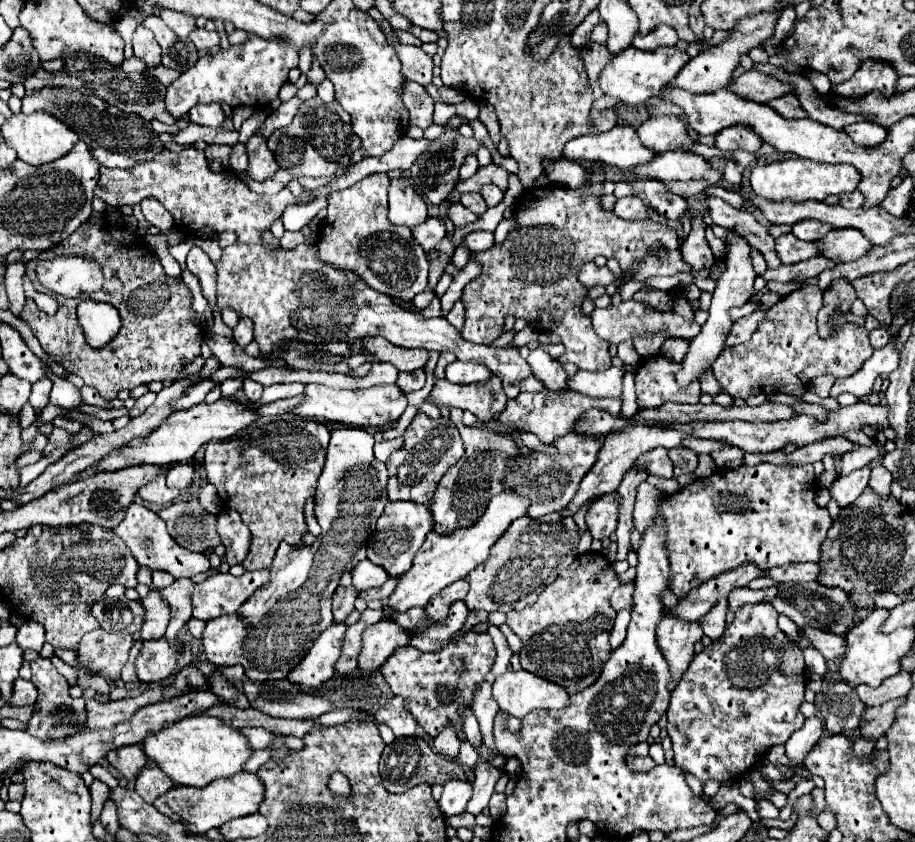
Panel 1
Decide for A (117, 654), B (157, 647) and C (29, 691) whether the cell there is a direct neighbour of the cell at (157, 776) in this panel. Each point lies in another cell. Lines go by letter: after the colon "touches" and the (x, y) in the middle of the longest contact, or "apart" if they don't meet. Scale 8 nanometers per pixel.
A: apart
B: apart
C: apart

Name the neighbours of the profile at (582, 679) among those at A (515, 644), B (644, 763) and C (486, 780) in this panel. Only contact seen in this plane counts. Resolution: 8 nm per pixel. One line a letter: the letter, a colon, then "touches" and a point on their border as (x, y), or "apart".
A: touches (515, 635)
B: apart
C: apart

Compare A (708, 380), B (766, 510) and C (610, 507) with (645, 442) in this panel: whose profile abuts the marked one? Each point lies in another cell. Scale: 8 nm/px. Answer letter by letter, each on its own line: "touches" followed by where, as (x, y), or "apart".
A: apart
B: apart
C: touches (605, 493)

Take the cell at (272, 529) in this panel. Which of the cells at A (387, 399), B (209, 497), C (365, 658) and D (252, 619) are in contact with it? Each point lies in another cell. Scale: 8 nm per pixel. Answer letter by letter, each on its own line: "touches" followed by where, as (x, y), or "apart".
A: touches (310, 418)
B: touches (217, 493)
C: apart
D: touches (325, 459)

